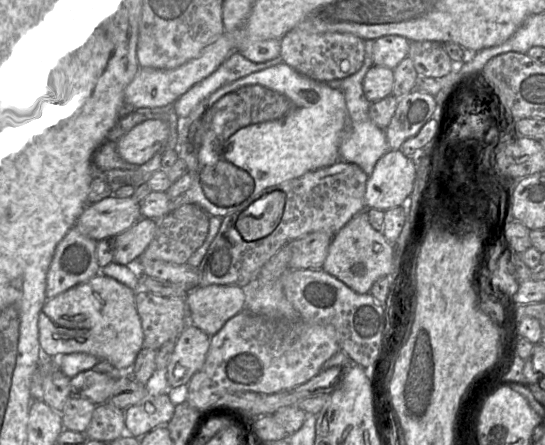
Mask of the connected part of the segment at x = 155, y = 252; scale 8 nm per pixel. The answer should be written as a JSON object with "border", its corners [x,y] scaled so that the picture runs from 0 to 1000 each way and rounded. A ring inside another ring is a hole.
{"border":[[[345,445],[327,454],[284,497],[284,528],[253,587],[297,584],[328,596],[339,593],[356,564],[369,553],[382,517],[380,476]]]}

